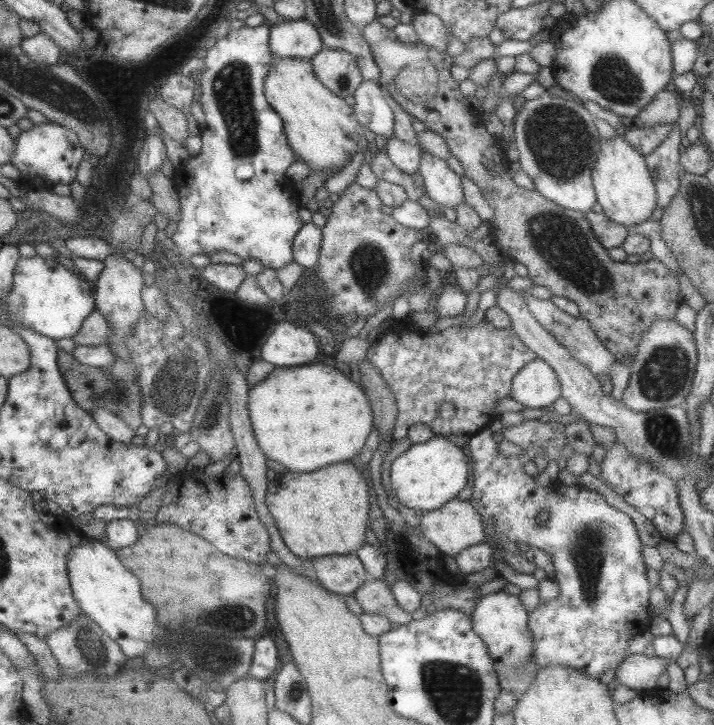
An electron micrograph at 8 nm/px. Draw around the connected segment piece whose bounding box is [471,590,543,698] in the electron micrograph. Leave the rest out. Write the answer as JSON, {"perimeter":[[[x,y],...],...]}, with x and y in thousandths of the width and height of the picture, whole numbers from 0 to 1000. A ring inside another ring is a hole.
{"perimeter":[[[703,814],[672,823],[660,852],[662,868],[683,892],[702,954],[716,954],[724,963],[739,952],[752,927],[761,923],[752,919],[749,883],[741,868],[739,855],[741,848],[728,825]]]}

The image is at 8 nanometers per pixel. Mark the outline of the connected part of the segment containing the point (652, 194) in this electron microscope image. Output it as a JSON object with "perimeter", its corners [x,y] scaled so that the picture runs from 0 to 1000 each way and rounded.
{"perimeter":[[[870,182],[854,193],[840,190],[840,210],[836,225],[831,228],[829,243],[838,281],[857,306],[884,314],[912,303],[913,292],[920,286],[920,262],[913,241],[903,215],[881,201]]]}

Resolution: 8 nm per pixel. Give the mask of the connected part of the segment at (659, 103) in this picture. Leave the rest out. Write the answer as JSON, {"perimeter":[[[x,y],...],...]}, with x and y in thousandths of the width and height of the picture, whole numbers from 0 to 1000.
{"perimeter":[[[934,121],[919,130],[916,138],[896,153],[894,166],[902,175],[941,172],[950,168],[952,152],[952,127]]]}

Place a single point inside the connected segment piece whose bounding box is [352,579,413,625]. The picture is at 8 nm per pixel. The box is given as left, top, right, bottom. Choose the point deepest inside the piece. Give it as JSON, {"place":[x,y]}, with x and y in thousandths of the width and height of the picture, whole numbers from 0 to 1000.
{"place":[525,823]}

